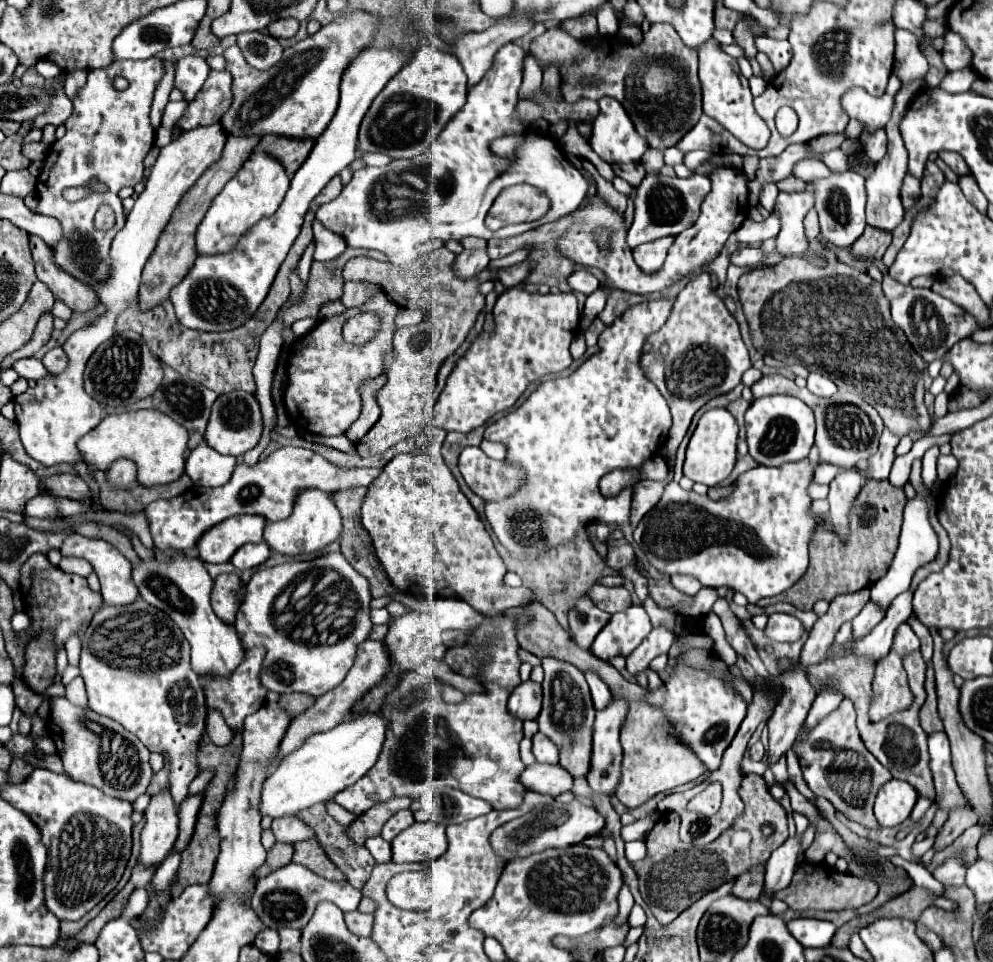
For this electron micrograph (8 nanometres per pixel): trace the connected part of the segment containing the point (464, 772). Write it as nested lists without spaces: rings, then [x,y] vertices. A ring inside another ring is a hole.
[[[458,598],[436,600],[436,608],[444,630],[464,630],[468,632],[466,644],[488,652],[488,664],[476,676],[484,692],[468,694],[458,704],[448,704],[442,698],[420,694],[412,704],[398,708],[396,704],[402,698],[422,690],[420,676],[414,678],[412,670],[402,672],[394,690],[386,694],[380,710],[382,718],[388,718],[388,728],[378,762],[352,788],[338,792],[334,798],[334,802],[354,814],[364,814],[366,808],[398,796],[418,800],[422,794],[434,792],[436,786],[452,786],[488,800],[494,810],[518,808],[528,792],[520,784],[520,774],[526,768],[520,760],[522,722],[506,708],[512,690],[522,682],[518,672],[522,660],[518,656],[520,646],[514,636],[514,620],[502,614],[484,616]]]

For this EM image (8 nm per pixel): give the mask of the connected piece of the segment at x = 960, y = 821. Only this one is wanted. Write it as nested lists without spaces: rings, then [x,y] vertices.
[[[964,808],[964,810],[954,810],[950,812],[946,824],[940,828],[936,842],[934,842],[934,852],[942,852],[944,848],[948,848],[966,828],[976,824],[976,814],[972,812],[972,808]]]

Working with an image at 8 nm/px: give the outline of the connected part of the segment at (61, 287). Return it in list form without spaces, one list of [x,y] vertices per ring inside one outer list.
[[[30,234],[30,250],[36,262],[38,280],[42,280],[52,290],[54,298],[64,300],[72,310],[88,310],[98,302],[90,286],[76,280],[54,262],[54,250],[44,240],[40,240],[40,236]]]

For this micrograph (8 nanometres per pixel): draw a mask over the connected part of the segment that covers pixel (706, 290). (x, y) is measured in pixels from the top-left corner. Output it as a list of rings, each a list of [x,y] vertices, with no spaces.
[[[702,272],[694,276],[678,294],[668,322],[660,332],[646,340],[640,364],[646,370],[646,376],[664,394],[672,412],[674,422],[662,448],[662,456],[668,468],[674,468],[678,446],[696,410],[700,410],[710,398],[734,390],[740,384],[742,374],[752,368],[738,322],[712,288],[710,274]]]

